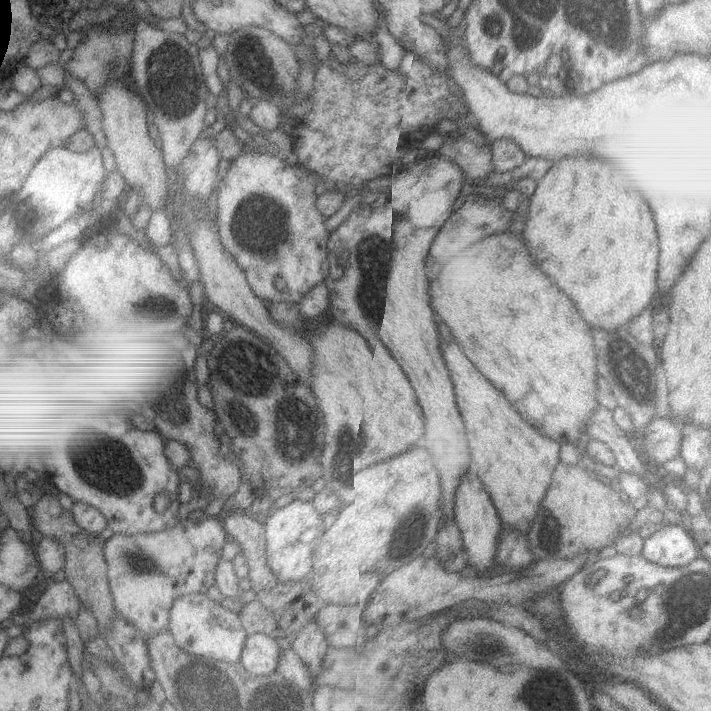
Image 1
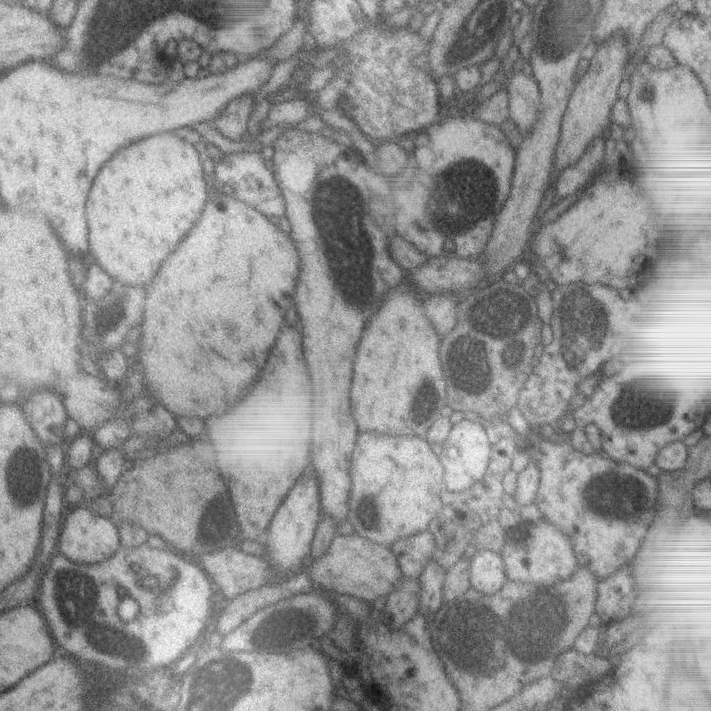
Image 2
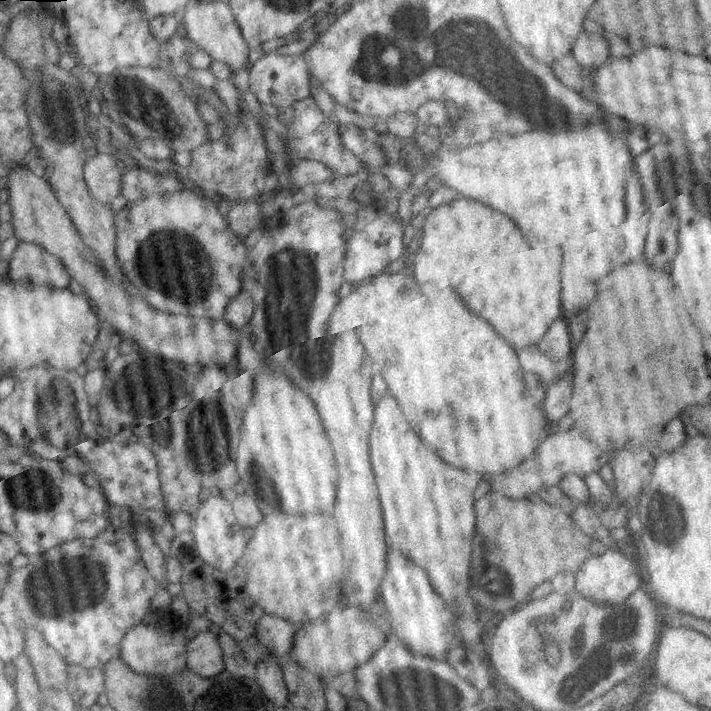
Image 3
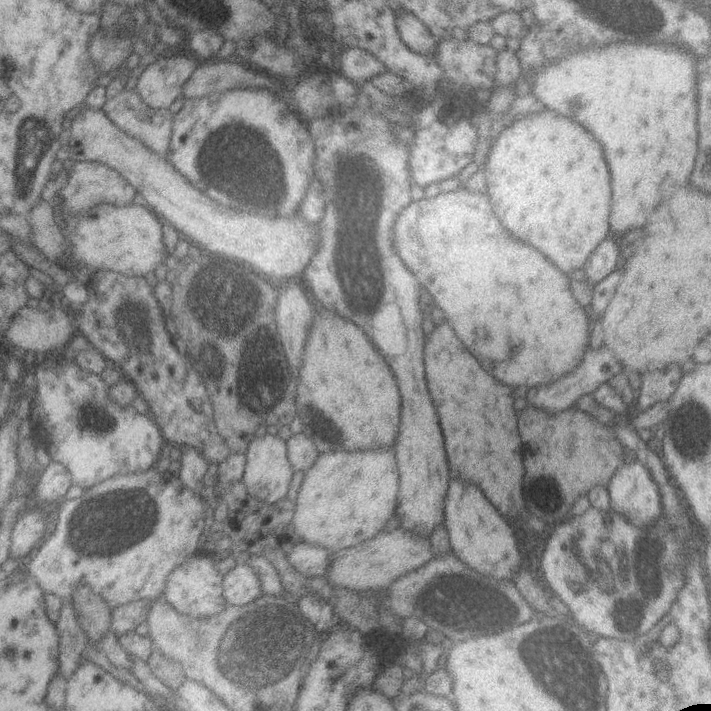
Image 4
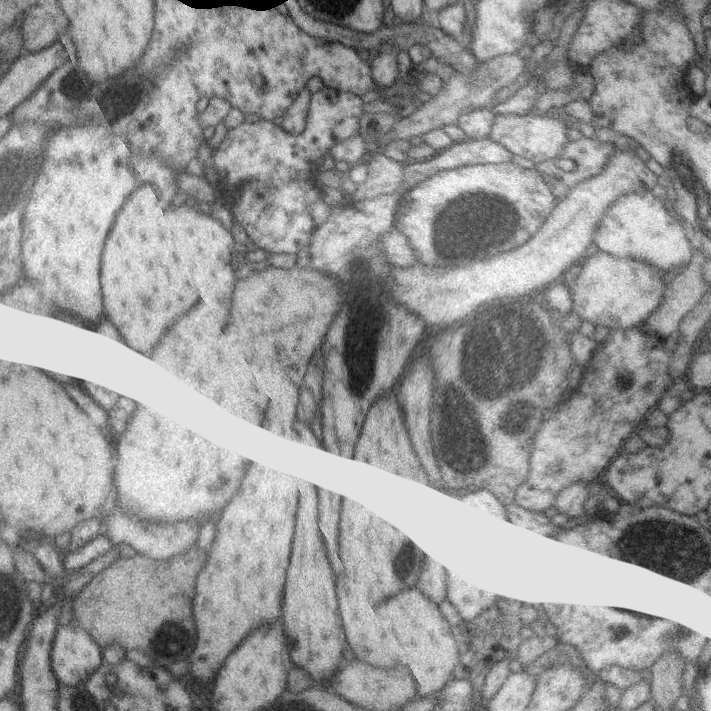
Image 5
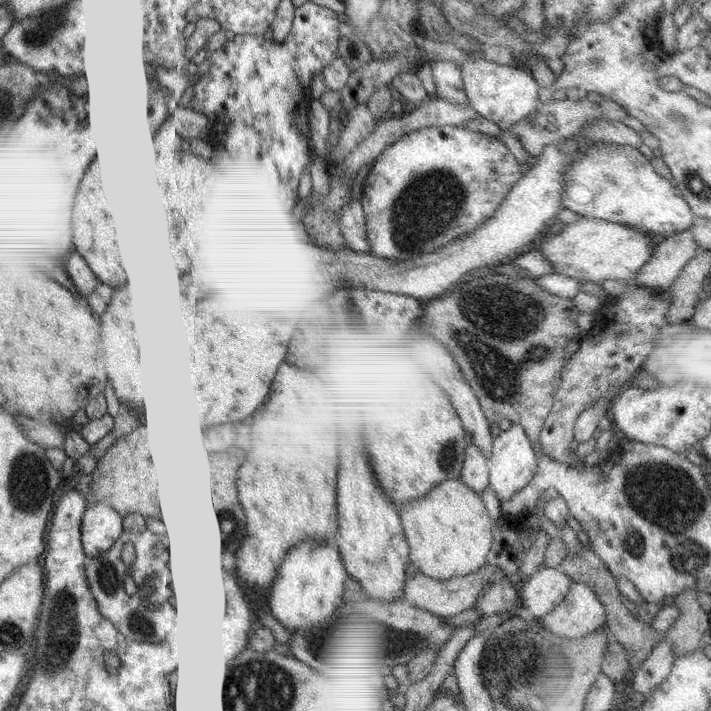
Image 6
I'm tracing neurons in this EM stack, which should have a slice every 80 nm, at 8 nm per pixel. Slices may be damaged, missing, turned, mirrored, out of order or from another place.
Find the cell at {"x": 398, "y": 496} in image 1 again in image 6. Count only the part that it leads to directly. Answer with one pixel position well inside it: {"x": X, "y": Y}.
{"x": 449, "y": 535}

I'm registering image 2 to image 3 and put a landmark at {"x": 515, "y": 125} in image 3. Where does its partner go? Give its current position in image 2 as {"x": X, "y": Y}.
{"x": 109, "y": 71}

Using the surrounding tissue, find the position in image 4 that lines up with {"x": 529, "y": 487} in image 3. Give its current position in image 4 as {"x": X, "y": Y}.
{"x": 564, "y": 392}

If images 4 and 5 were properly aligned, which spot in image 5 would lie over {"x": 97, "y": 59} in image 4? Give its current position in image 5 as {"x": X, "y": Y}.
{"x": 598, "y": 96}

